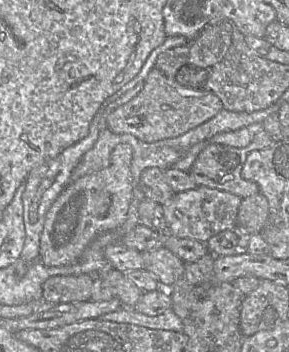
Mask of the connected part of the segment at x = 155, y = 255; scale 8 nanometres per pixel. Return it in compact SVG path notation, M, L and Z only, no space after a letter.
M167 248L141 252L144 270L155 275L160 287L172 287L184 271L185 263Z

